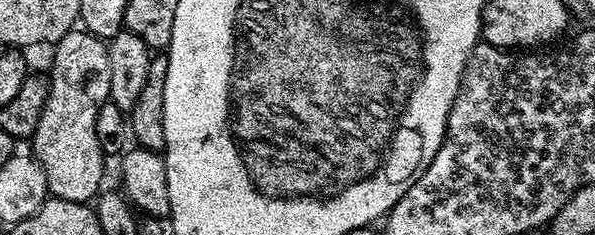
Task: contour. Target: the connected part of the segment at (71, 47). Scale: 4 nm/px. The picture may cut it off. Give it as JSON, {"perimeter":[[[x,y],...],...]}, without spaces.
{"perimeter":[[[73,28],[54,43],[55,55],[51,58],[51,74],[45,108],[33,135],[33,155],[44,170],[47,189],[54,197],[70,202],[90,203],[100,193],[103,182],[103,161],[105,155],[101,144],[97,144],[97,112],[111,97],[109,92],[109,52],[104,39],[93,36],[82,28]]]}

